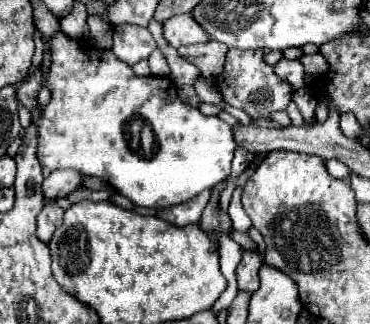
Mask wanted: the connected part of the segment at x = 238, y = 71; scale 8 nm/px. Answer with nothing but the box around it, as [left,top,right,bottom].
[215,48,293,122]

